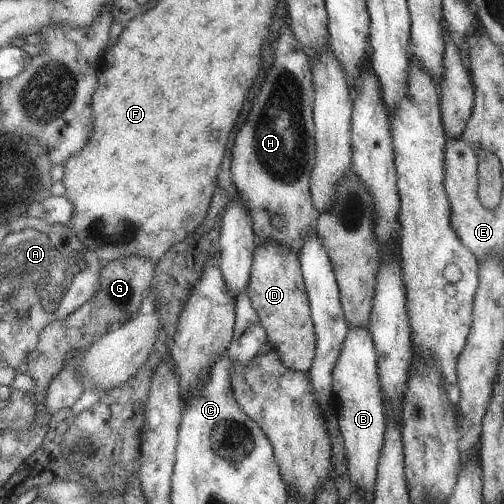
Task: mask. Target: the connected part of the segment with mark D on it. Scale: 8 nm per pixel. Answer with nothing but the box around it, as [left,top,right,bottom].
[246,241,315,372]

